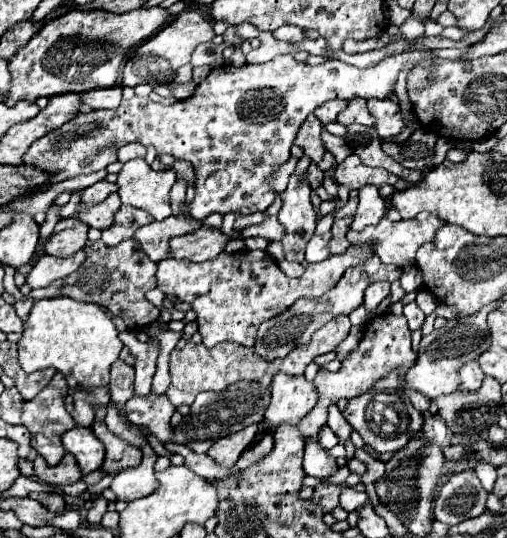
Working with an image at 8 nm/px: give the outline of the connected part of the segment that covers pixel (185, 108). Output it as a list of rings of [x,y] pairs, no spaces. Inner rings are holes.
[[[408,51],[408,53],[396,55],[396,57],[388,57],[388,59],[384,59],[380,65],[376,65],[376,67],[372,67],[372,69],[358,69],[358,67],[346,65],[346,63],[342,63],[342,61],[336,61],[336,59],[328,59],[328,61],[324,61],[324,65],[318,65],[318,67],[316,67],[316,65],[308,65],[308,63],[298,63],[298,61],[294,61],[294,54],[286,54],[276,57],[276,59],[272,59],[270,63],[262,63],[262,65],[248,65],[248,63],[246,63],[246,65],[242,65],[242,67],[238,67],[238,69],[236,69],[236,67],[216,67],[216,69],[212,69],[210,75],[196,87],[196,93],[194,93],[194,95],[187,99],[176,101],[176,103],[172,103],[172,105],[160,105],[160,103],[150,101],[148,97],[132,97],[130,101],[122,101],[122,105],[120,105],[118,109],[102,109],[102,111],[80,113],[76,119],[68,121],[68,123],[62,125],[60,129],[56,129],[56,131],[52,131],[52,133],[40,137],[38,141],[34,141],[32,147],[30,147],[30,149],[26,151],[26,155],[24,155],[24,163],[34,165],[34,167],[38,167],[38,169],[44,169],[46,173],[56,173],[56,181],[52,181],[52,183],[58,183],[58,181],[64,181],[64,179],[70,179],[70,177],[76,177],[76,175],[84,175],[84,173],[94,173],[94,171],[106,169],[106,165],[110,165],[110,163],[114,163],[114,161],[118,159],[116,153],[118,153],[118,149],[120,149],[122,145],[138,141],[138,143],[142,143],[142,145],[146,145],[146,147],[148,147],[148,145],[154,145],[158,153],[170,153],[170,155],[174,155],[176,159],[184,159],[184,161],[192,163],[192,167],[194,167],[194,171],[196,171],[196,183],[194,183],[196,195],[194,195],[194,201],[190,203],[190,215],[192,215],[194,219],[206,219],[210,213],[220,213],[220,215],[224,215],[224,213],[230,213],[230,211],[232,211],[232,213],[244,213],[244,215],[250,215],[250,213],[256,213],[256,211],[266,211],[266,209],[272,205],[272,201],[274,201],[274,193],[270,191],[270,187],[268,187],[268,183],[266,183],[266,177],[268,177],[270,173],[274,173],[282,163],[288,161],[288,157],[290,157],[290,145],[294,143],[294,137],[296,137],[300,125],[304,123],[304,119],[306,119],[310,113],[314,113],[316,107],[320,107],[322,103],[332,101],[332,99],[344,99],[344,101],[350,101],[350,99],[354,99],[354,97],[362,97],[362,99],[372,99],[372,97],[374,97],[374,99],[386,99],[390,93],[394,93],[396,77],[398,77],[400,69],[404,67],[404,63],[406,63],[406,61],[420,63],[420,61],[426,61],[426,59],[432,59],[432,53],[430,53],[430,51]],[[242,101],[250,101],[250,111],[242,111]]]

